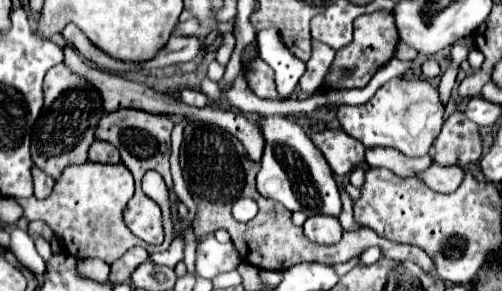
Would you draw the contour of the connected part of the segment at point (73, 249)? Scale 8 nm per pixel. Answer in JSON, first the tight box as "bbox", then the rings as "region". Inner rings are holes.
{"bbox":[16,162,174,264],"region":[[[84,162],[80,166],[68,166],[60,180],[56,182],[52,194],[46,200],[24,198],[16,200],[24,208],[24,216],[28,220],[44,220],[64,244],[64,250],[74,258],[100,258],[108,264],[124,256],[124,252],[132,246],[144,246],[148,252],[162,252],[172,243],[174,219],[171,215],[168,188],[158,176],[158,172],[150,170],[144,174],[144,192],[160,206],[163,215],[164,242],[160,246],[152,246],[136,238],[126,224],[122,222],[122,208],[134,194],[134,178],[124,164],[94,164]]]}

